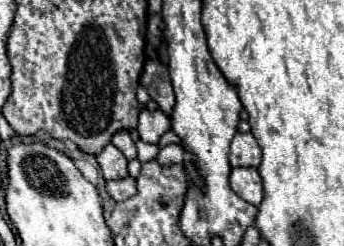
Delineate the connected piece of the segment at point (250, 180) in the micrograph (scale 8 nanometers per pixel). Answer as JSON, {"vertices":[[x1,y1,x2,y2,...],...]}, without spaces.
{"vertices":[[232,168,230,188,246,202,258,206,262,202,262,180,256,168]]}

